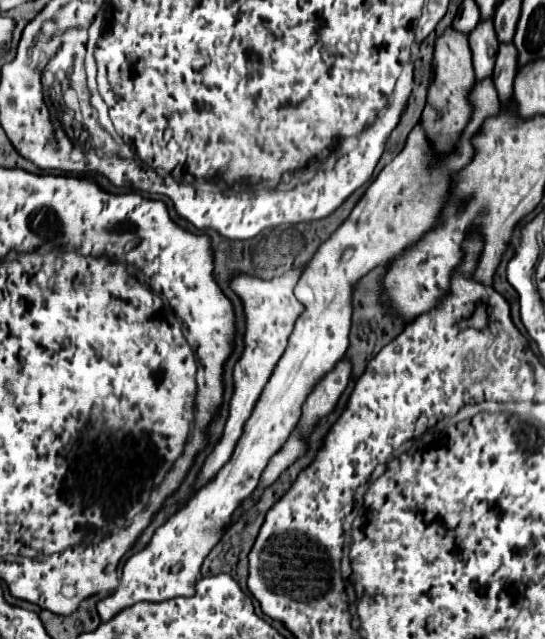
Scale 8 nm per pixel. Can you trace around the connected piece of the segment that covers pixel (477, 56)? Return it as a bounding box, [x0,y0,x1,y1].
[468,21,498,79]

